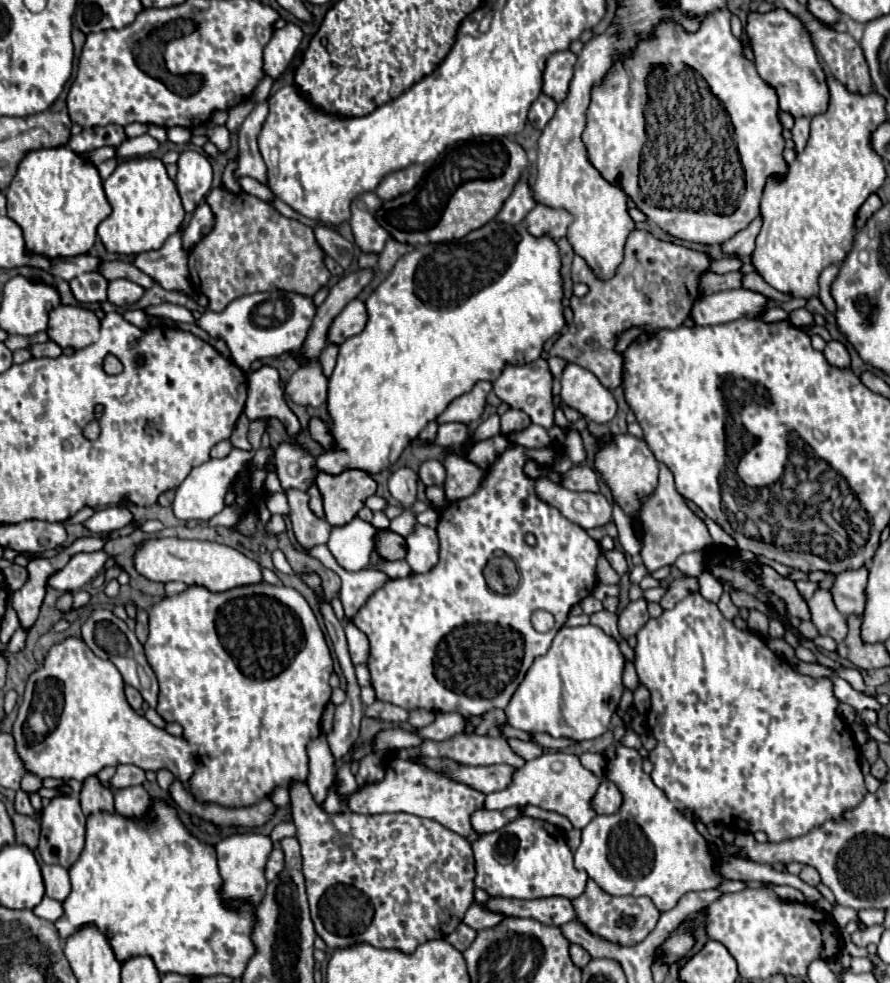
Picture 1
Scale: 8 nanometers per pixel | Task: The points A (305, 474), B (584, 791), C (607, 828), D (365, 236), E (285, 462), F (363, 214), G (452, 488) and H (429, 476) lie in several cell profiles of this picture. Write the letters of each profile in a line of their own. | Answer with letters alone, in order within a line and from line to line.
A E
B
C
D F
G
H

